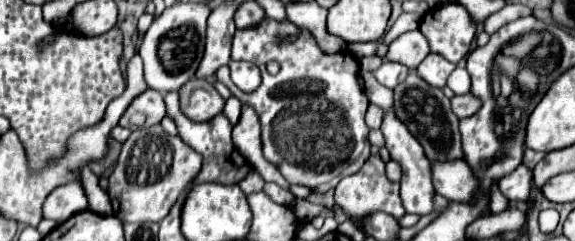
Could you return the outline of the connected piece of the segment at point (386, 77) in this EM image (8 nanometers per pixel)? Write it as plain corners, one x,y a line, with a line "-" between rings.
384,61
376,71
374,71
374,77
378,79
378,83
382,83
384,87
388,89
394,89
394,85
402,83
404,77
408,75
408,67
400,65
400,63
392,63
392,61

